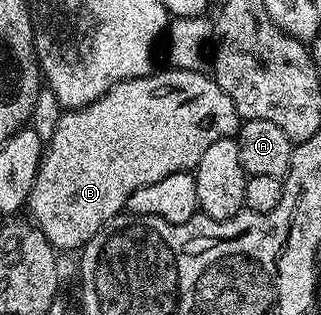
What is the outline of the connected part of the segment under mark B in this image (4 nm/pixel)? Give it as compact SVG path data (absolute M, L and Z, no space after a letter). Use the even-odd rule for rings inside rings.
M174 66L168 69L168 72L155 70L150 76L122 80L84 108L64 111L61 122L57 122L53 138L46 141L25 208L31 211L30 219L35 227L41 229L60 253L82 249L126 209L133 190L161 182L161 178L169 178L169 174L191 172L213 142L230 140L238 133L241 117L229 94L217 86L214 78L203 70L190 72Z

